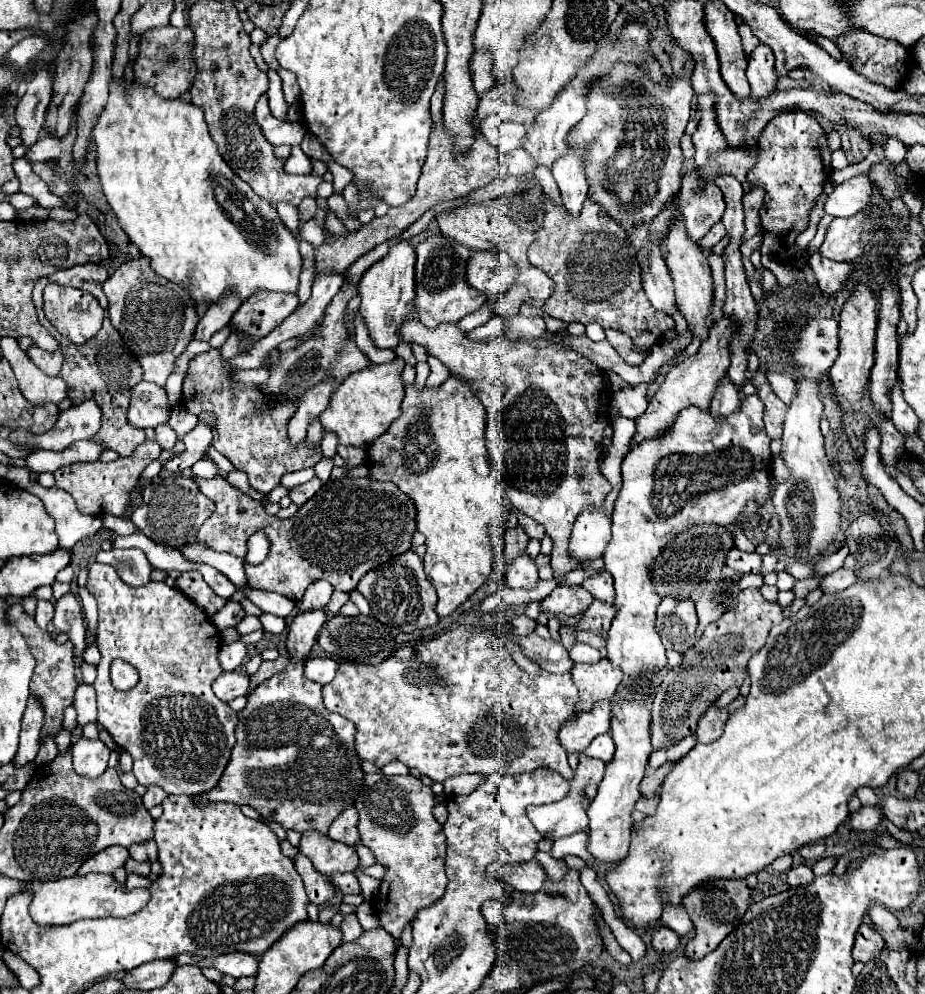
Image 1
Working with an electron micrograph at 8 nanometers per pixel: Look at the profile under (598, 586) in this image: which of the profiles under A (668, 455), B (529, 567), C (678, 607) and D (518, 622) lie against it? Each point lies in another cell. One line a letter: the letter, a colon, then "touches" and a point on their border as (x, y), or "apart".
A: touches (613, 582)
B: apart
C: apart
D: apart

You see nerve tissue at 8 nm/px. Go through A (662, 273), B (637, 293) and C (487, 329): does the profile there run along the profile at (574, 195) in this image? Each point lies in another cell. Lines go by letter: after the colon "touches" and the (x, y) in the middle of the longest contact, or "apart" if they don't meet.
A: apart
B: touches (577, 213)
C: apart

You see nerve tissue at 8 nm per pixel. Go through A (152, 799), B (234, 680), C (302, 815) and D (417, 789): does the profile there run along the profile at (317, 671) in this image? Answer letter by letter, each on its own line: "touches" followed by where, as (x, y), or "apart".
A: apart
B: apart
C: touches (304, 676)
D: apart

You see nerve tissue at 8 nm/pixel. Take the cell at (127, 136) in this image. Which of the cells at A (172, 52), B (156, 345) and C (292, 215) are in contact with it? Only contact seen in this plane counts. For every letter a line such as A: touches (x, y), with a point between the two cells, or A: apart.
A: touches (156, 91)
B: touches (169, 279)
C: touches (283, 223)

